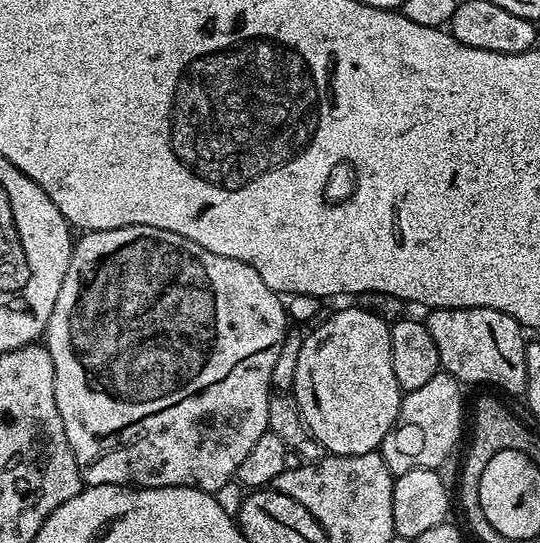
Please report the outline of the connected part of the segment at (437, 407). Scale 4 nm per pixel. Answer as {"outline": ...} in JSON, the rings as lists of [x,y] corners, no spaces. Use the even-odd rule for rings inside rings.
{"outline":[[[439,372],[428,384],[409,391],[402,399],[402,407],[394,426],[384,436],[380,447],[383,460],[395,476],[421,466],[441,467],[441,462],[454,450],[462,434],[462,390],[457,378]]]}

